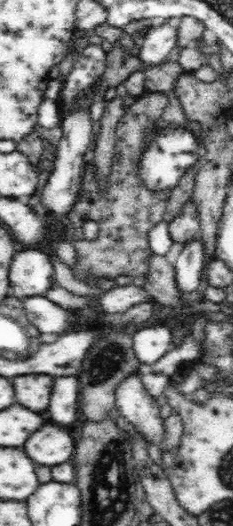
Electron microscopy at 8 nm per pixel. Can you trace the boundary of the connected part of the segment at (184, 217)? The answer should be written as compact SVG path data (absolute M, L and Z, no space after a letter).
M193 199L186 202L182 206L180 214L176 215L168 223L171 238L173 238L173 242L177 243L176 250L185 245L189 240L199 239L200 229L198 206Z

